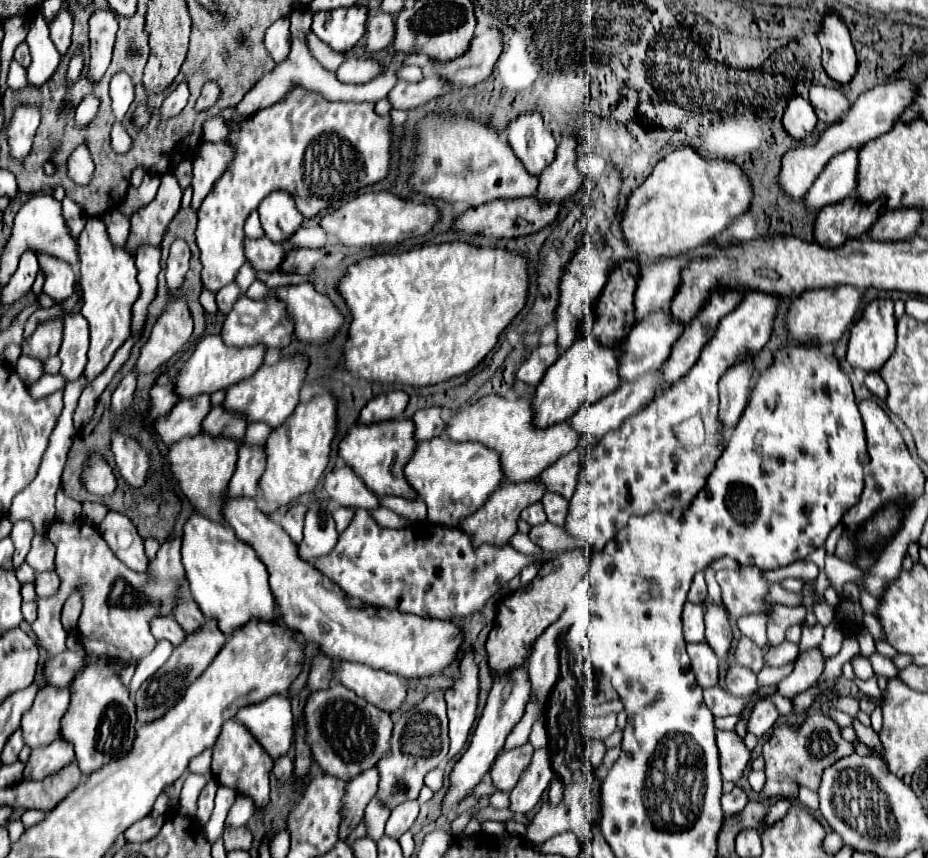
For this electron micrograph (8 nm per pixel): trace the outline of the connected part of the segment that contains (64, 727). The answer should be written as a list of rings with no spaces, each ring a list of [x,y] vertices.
[[[91,660],[91,664],[71,682],[71,706],[61,722],[61,736],[75,746],[75,758],[81,772],[87,776],[107,762],[127,756],[133,748],[137,730],[135,704],[129,698],[129,688],[119,680],[115,668],[107,660]]]

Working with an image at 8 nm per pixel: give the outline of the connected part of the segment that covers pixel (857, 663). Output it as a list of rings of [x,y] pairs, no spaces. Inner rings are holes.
[[[861,654],[853,658],[853,668],[855,668],[855,674],[859,678],[871,678],[871,676],[875,676],[875,672],[871,668],[871,662],[865,656],[861,656]]]

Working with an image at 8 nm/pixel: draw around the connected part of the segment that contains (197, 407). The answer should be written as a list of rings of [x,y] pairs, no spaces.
[[[199,394],[197,398],[183,398],[175,404],[169,416],[157,420],[155,430],[165,444],[179,442],[183,436],[203,432],[203,420],[211,412],[211,396]]]

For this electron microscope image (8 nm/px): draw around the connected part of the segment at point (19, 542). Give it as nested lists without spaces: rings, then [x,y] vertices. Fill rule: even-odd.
[[[19,520],[15,522],[13,526],[13,532],[11,532],[11,538],[15,542],[15,558],[13,558],[13,564],[19,566],[23,564],[29,548],[31,548],[31,540],[35,536],[35,528],[29,520]]]

